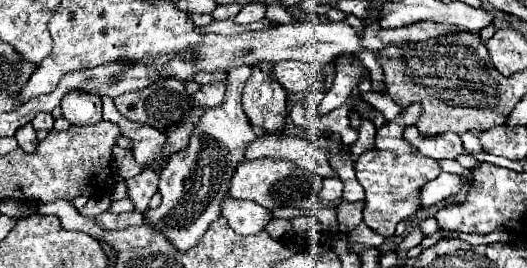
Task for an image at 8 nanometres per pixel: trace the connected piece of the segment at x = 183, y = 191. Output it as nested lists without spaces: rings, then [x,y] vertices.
[[[238,66],[228,72],[224,102],[218,108],[204,112],[190,134],[188,146],[170,156],[166,168],[160,172],[162,204],[154,210],[144,212],[144,224],[162,232],[166,240],[174,244],[174,248],[180,248],[180,252],[194,248],[206,228],[222,216],[220,206],[228,194],[228,184],[234,168],[240,160],[244,160],[248,144],[258,138],[240,104],[242,88],[250,74],[250,66]]]

